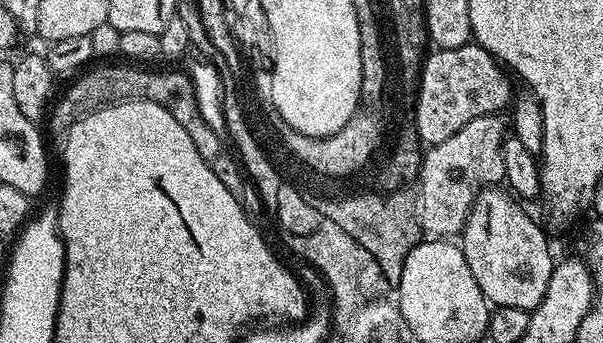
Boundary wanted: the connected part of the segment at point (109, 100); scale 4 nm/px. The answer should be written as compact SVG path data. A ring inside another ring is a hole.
M120 62L122 63L108 63L105 67L96 67L93 71L85 70L72 79L77 78L65 89L64 96L60 100L59 98L55 100L50 111L52 131L57 137L63 136L82 116L97 111L99 107L110 107L114 103L153 103L162 105L162 109L166 109L166 113L170 113L170 117L174 117L174 121L178 121L178 125L182 125L186 133L190 133L190 141L194 141L194 149L198 149L202 158L213 161L219 157L222 152L222 140L202 117L189 75L183 70L147 71L149 69L147 66ZM84 73L85 75L82 75Z

